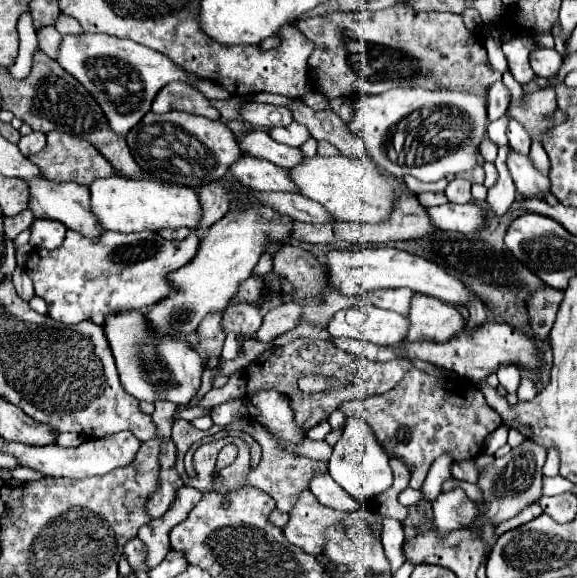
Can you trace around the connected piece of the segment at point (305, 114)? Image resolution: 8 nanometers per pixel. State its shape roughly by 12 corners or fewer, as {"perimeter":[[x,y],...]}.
{"perimeter":[[259,92],[255,102],[285,106],[293,120],[307,124],[315,140],[331,142],[343,156],[365,156],[333,110],[305,106],[279,94]]}

